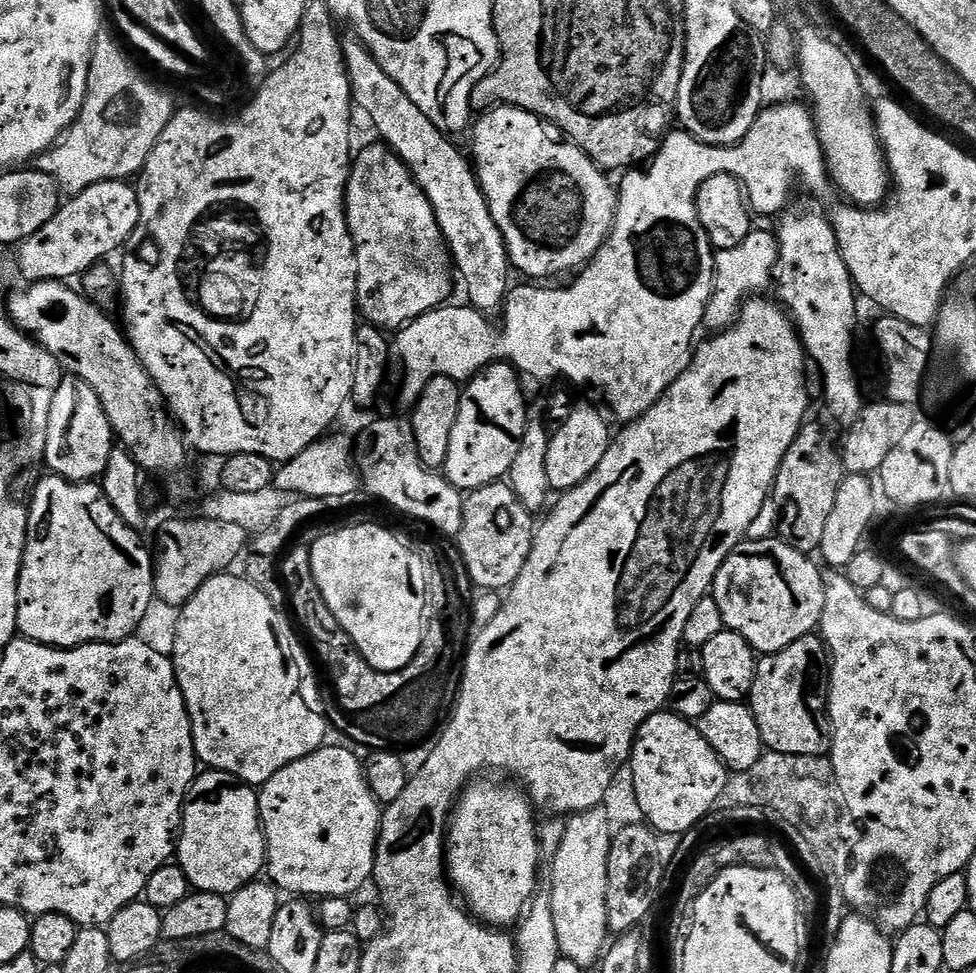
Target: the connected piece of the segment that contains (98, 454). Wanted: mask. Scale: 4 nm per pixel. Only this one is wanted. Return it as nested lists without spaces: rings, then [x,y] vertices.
[[[74,378],[74,406],[72,406],[72,414],[70,414],[70,420],[68,420],[66,432],[64,432],[64,446],[62,446],[60,456],[50,458],[50,463],[46,465],[47,471],[51,475],[60,476],[63,480],[95,481],[97,478],[103,477],[106,462],[110,458],[113,447],[112,423],[108,421],[108,415],[98,394],[94,394],[94,390],[90,390],[90,386],[86,386],[86,382]]]

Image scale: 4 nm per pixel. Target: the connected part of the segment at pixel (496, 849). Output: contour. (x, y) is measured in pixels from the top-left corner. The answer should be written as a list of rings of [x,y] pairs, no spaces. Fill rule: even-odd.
[[[480,778],[469,783],[453,807],[446,829],[446,876],[467,911],[477,920],[489,926],[508,926],[504,924],[515,925],[524,916],[542,876],[538,816],[532,801],[519,787],[495,784],[492,780],[495,779]]]

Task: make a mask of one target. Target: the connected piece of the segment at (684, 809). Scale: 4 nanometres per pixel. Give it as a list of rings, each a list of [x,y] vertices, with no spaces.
[[[669,710],[655,712],[650,718],[646,718],[646,722],[638,730],[636,740],[632,743],[631,768],[630,779],[644,819],[657,833],[665,837],[680,836],[697,827],[716,808],[722,786],[726,786],[730,775],[718,754],[714,754],[710,742],[702,738],[699,727],[693,721],[684,720]]]

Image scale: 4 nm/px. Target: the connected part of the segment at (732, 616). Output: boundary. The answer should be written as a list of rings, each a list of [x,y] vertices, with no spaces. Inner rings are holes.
[[[779,538],[745,539],[728,555],[726,562],[722,562],[710,589],[711,596],[718,602],[718,610],[722,610],[725,629],[742,634],[742,638],[746,638],[746,642],[760,654],[781,652],[786,646],[798,642],[798,638],[813,635],[820,627],[822,606],[826,602],[824,577],[821,569],[816,569],[817,561],[813,560]]]

